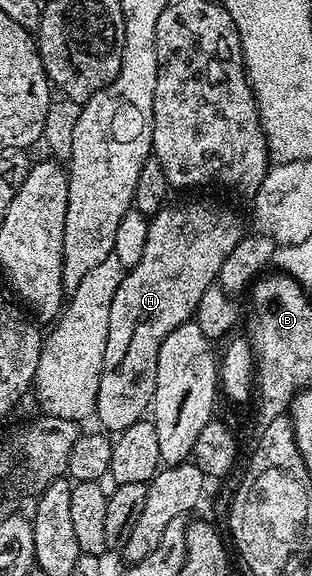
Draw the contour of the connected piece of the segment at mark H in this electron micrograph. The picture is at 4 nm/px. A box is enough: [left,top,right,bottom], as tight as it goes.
[94,203,245,435]

